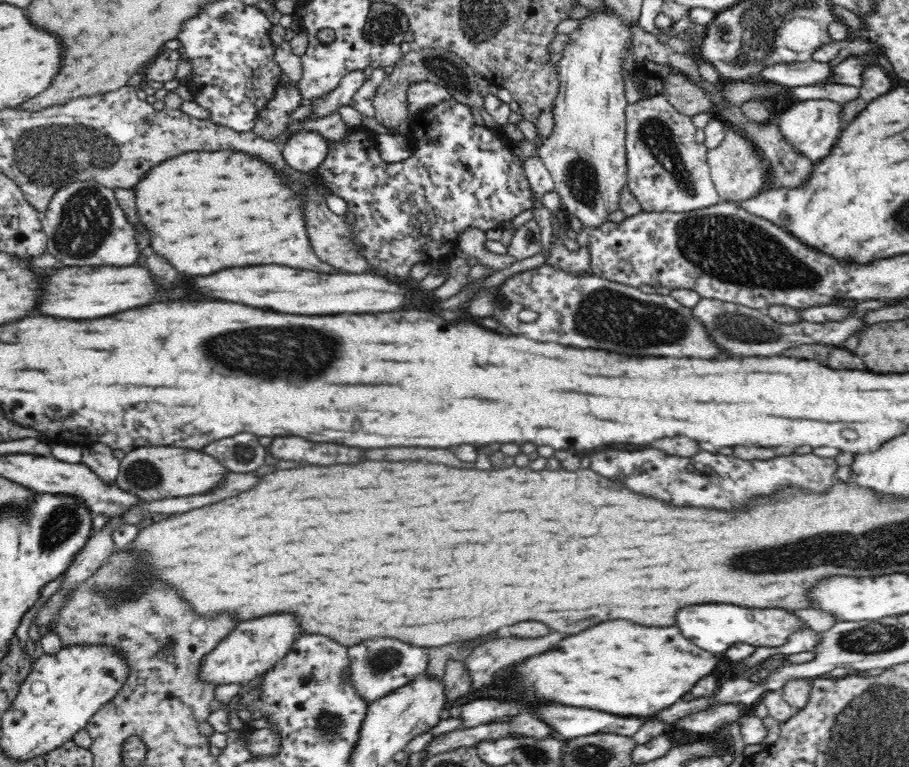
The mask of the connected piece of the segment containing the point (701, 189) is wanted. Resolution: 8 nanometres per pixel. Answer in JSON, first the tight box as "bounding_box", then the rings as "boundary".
{"bounding_box":[625,91,722,212],"boundary":[[[657,91],[650,100],[640,100],[636,104],[629,104],[626,108],[625,149],[627,163],[626,190],[630,191],[636,201],[640,203],[640,210],[644,212],[692,212],[711,207],[722,201],[713,180],[710,166],[707,164],[707,150],[705,143],[696,142],[698,129],[689,116],[680,114],[668,100]]]}

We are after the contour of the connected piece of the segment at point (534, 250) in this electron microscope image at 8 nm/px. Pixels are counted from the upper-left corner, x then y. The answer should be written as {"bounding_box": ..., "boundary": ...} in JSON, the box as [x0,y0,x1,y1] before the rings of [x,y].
{"bounding_box":[507,217,542,262],"boundary":[[[533,217],[517,228],[507,253],[523,262],[542,251],[541,242],[541,228],[537,217]]]}

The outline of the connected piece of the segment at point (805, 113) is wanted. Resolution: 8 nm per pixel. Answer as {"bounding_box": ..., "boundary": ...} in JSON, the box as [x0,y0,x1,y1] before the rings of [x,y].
{"bounding_box":[774,100,844,166],"boundary":[[[804,100],[794,103],[788,109],[775,115],[774,119],[786,143],[792,145],[792,151],[806,156],[816,166],[830,154],[832,147],[840,138],[840,128],[844,127],[840,123],[842,108],[842,105],[830,100]]]}

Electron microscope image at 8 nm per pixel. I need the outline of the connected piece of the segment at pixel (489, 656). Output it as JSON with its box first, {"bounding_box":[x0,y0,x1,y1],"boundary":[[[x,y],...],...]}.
{"bounding_box":[462,632,564,690],"boundary":[[[552,632],[542,638],[498,638],[492,642],[485,642],[472,650],[462,663],[469,670],[473,680],[473,688],[478,690],[494,680],[494,672],[500,668],[506,668],[514,662],[520,662],[528,656],[536,656],[540,652],[546,652],[554,648],[564,634]]]}

